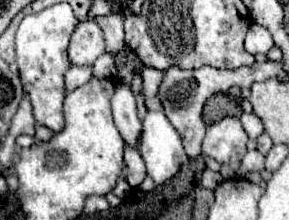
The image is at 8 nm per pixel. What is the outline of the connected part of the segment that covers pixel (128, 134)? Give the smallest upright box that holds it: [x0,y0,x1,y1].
[111,84,141,150]

